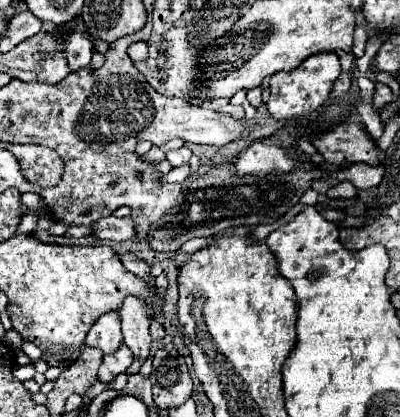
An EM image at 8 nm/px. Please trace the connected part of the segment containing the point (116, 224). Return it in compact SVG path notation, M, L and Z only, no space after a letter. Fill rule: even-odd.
M109 215L101 217L101 221L95 223L91 235L101 241L127 241L135 235L135 225L133 219L119 219L115 215Z

